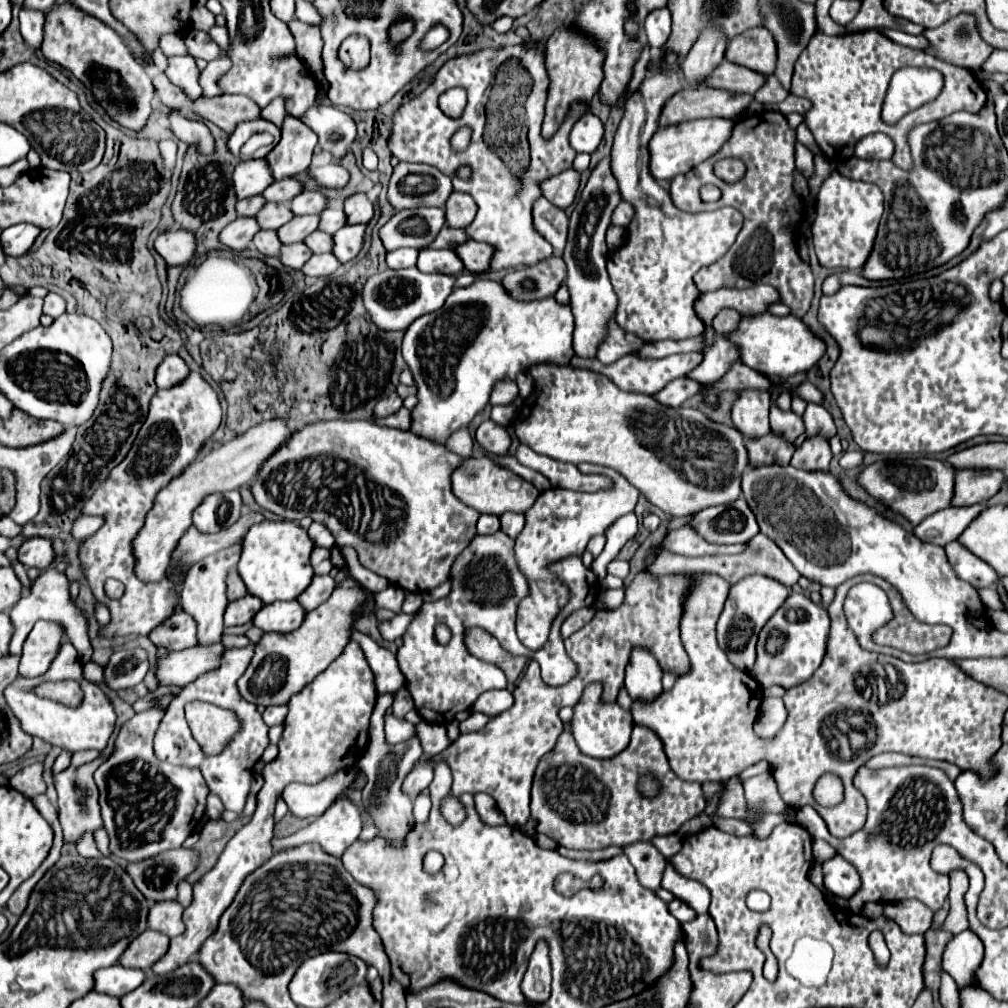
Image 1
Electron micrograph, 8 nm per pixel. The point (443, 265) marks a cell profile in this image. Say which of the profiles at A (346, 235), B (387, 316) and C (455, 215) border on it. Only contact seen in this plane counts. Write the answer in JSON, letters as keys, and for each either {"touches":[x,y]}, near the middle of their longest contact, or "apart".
{"A":"apart","B":{"touches":[433,273]},"C":"apart"}

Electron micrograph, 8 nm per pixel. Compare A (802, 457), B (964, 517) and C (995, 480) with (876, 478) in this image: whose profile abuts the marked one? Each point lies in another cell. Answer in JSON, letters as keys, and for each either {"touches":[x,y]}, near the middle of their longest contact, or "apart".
{"A":"apart","B":{"touches":[932,514]},"C":{"touches":[953,487]}}

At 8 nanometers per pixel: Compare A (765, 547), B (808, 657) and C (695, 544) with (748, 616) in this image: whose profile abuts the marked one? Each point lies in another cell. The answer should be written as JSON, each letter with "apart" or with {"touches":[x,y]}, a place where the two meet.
{"A":{"touches":[765,576]},"B":{"touches":[774,612]},"C":"apart"}

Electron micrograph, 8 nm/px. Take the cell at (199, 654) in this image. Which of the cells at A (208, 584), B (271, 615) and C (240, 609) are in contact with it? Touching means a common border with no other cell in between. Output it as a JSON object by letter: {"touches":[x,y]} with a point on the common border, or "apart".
{"A":{"touches":[208,645]},"B":"apart","C":"apart"}

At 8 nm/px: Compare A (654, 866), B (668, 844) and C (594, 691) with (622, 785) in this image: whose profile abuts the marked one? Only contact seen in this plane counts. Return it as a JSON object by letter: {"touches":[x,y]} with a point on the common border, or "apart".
{"A":{"touches":[635,841]},"B":{"touches":[663,835]},"C":{"touches":[600,758]}}

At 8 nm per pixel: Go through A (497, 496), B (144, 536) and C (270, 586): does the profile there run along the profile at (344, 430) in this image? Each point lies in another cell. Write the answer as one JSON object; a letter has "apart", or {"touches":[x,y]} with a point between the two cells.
{"A":{"touches":[456,496]},"B":{"touches":[274,450]},"C":{"touches":[290,521]}}

